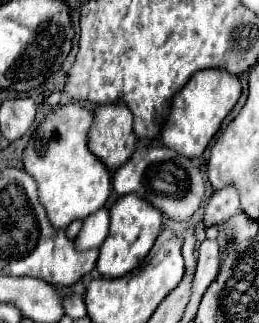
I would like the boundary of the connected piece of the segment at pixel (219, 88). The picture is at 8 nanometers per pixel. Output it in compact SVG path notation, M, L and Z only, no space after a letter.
M202 69L192 75L186 87L174 97L172 111L162 125L162 145L176 149L184 157L202 157L210 139L220 129L226 115L234 109L242 95L242 83L238 75L224 69Z

